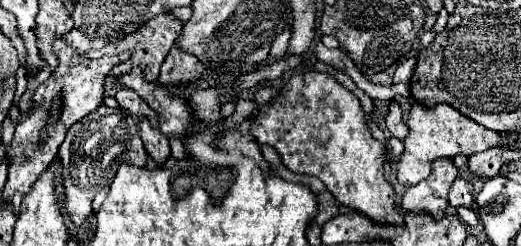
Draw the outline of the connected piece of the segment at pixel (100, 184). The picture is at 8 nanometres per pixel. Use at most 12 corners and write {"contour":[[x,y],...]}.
{"contour":[[100,105],[58,155],[76,227],[120,163],[148,159],[130,113]]}

